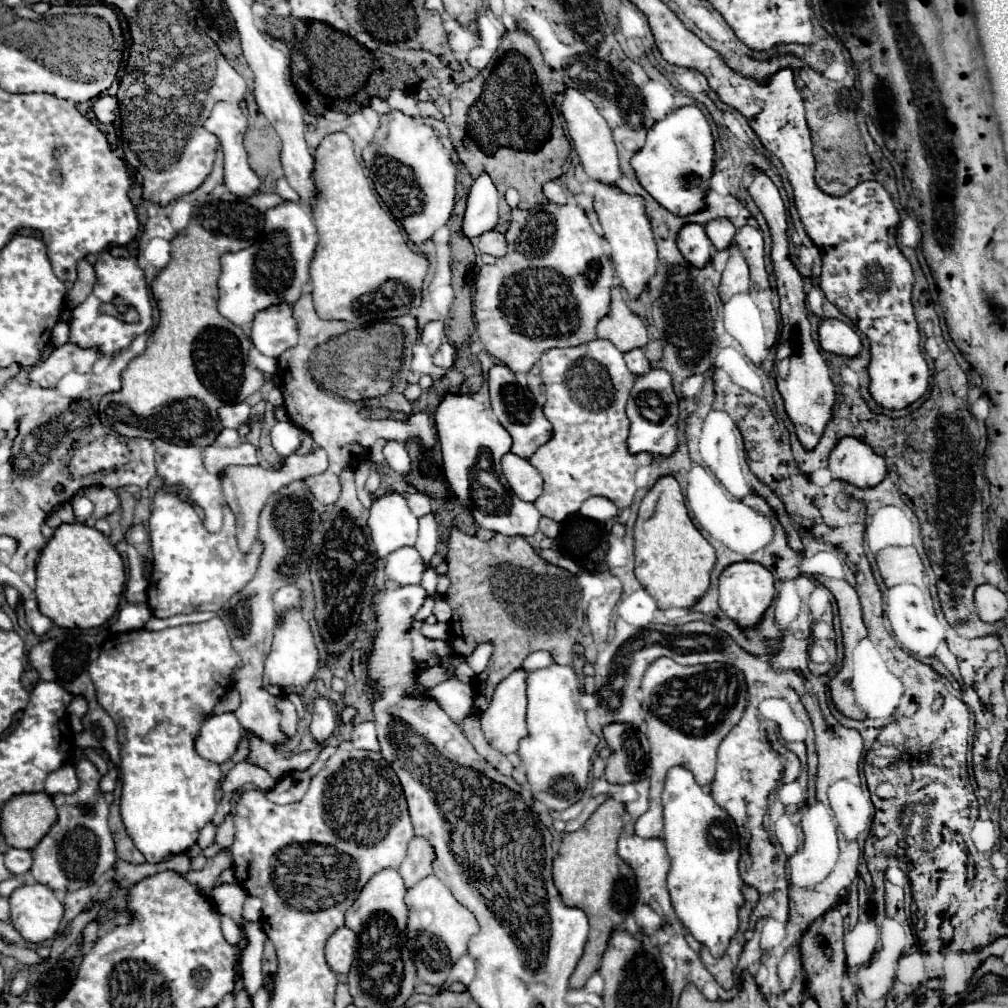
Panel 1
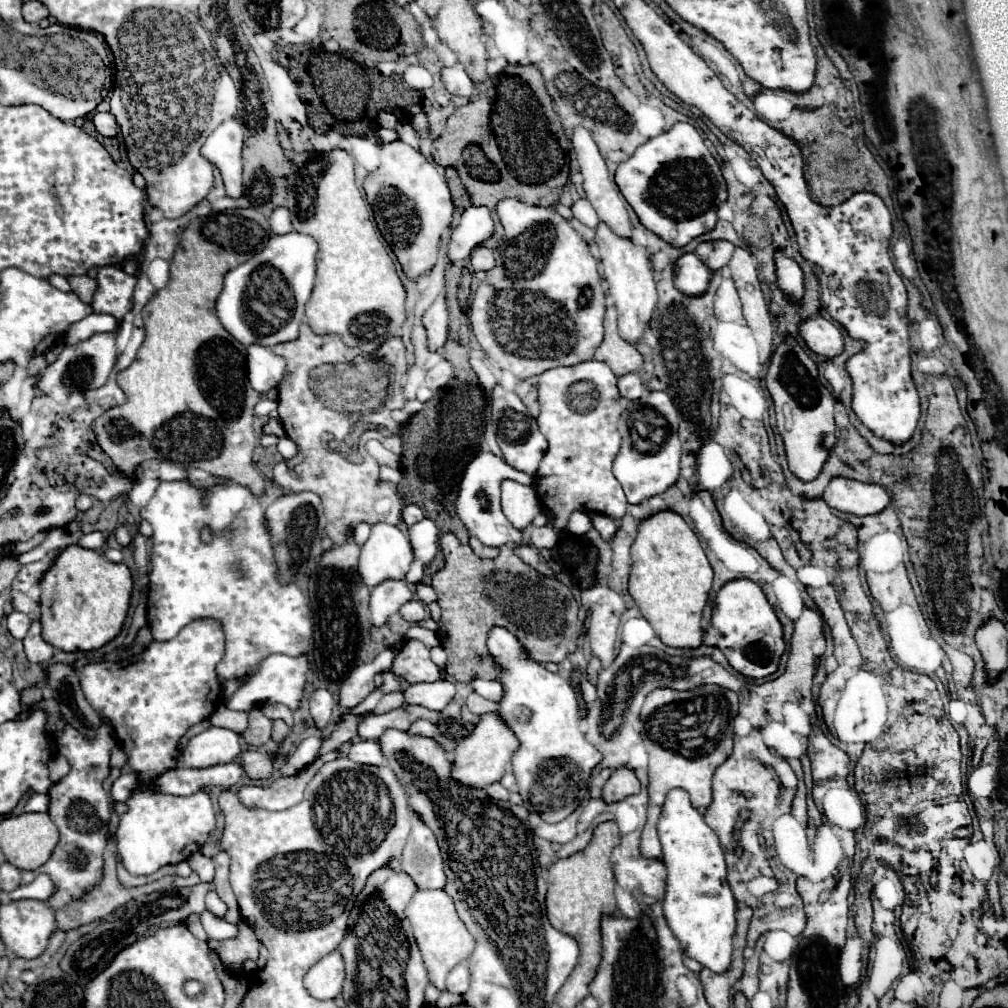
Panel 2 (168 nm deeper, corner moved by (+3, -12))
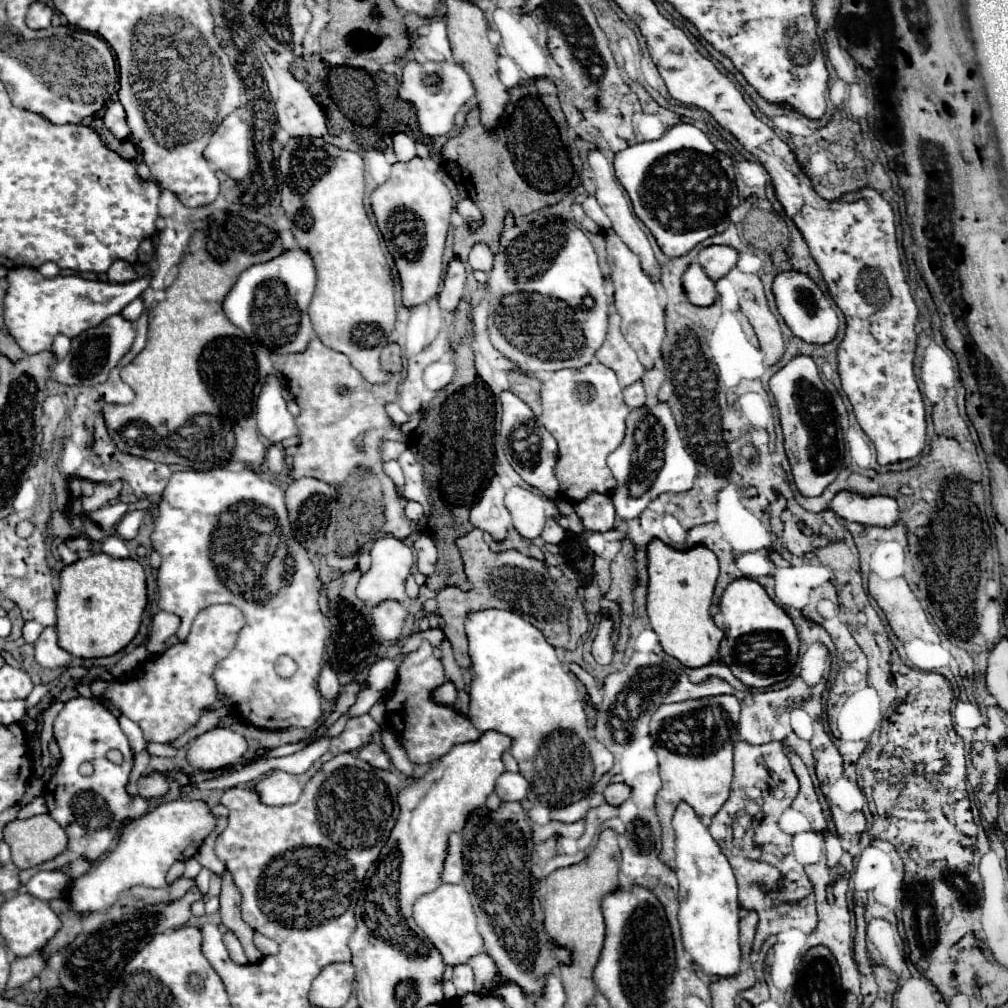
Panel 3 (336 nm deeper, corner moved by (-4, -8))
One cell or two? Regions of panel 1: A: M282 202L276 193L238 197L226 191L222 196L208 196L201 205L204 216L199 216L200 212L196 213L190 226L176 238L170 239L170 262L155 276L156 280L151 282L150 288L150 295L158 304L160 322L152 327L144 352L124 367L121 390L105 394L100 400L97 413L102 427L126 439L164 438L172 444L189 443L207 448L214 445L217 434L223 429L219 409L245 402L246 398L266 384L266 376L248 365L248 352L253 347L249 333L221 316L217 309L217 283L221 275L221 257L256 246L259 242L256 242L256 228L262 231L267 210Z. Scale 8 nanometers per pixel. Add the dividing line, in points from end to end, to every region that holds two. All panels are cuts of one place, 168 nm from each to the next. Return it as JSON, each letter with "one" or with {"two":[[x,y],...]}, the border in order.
{"A":"one"}

